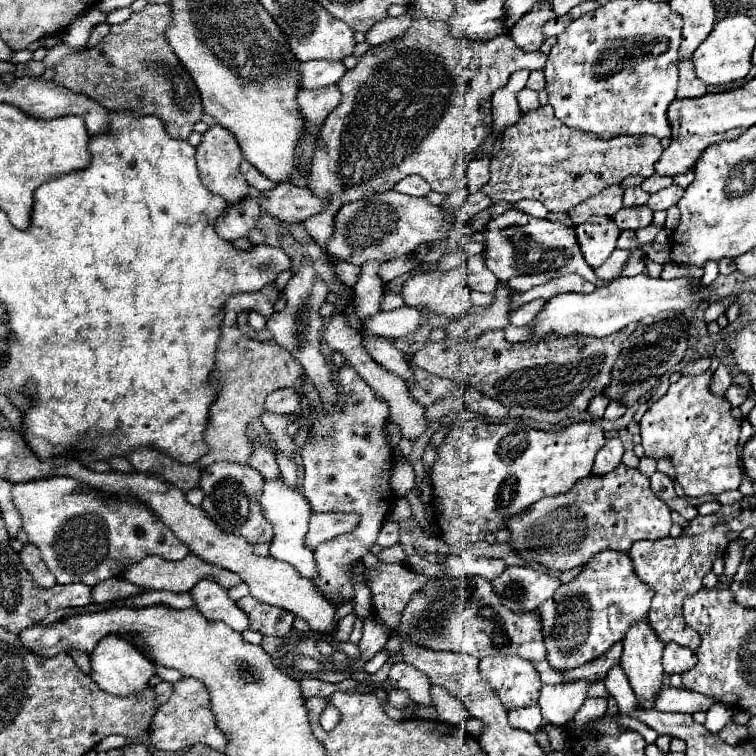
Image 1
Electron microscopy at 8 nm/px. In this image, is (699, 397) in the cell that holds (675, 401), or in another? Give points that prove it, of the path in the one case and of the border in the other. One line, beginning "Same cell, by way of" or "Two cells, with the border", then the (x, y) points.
Same cell, by way of (683, 403)

